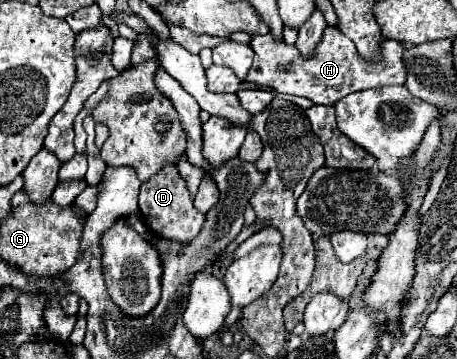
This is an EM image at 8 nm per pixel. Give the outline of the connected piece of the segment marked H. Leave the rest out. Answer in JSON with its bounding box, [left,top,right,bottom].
[247,27,407,105]

